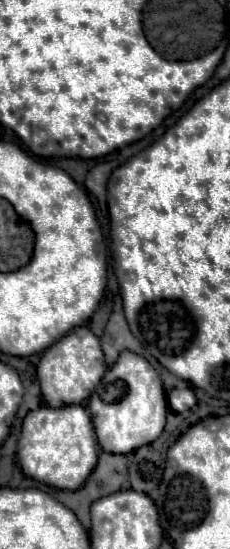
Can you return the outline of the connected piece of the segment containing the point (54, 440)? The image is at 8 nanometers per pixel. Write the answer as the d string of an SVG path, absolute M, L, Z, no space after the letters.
M41 406L23 420L17 442L17 460L25 476L61 490L77 490L97 464L97 436L91 418L83 406L49 408Z

